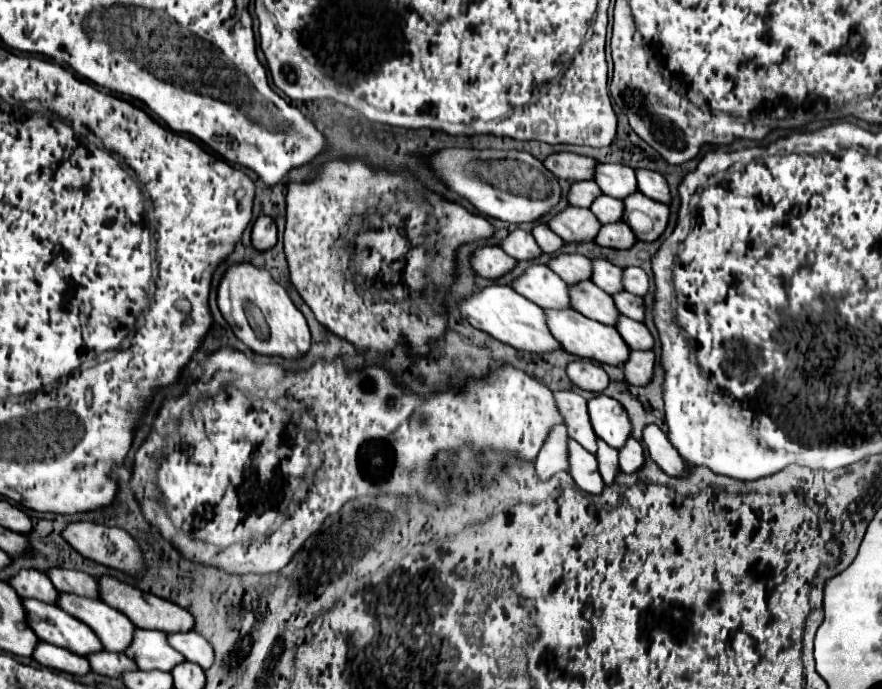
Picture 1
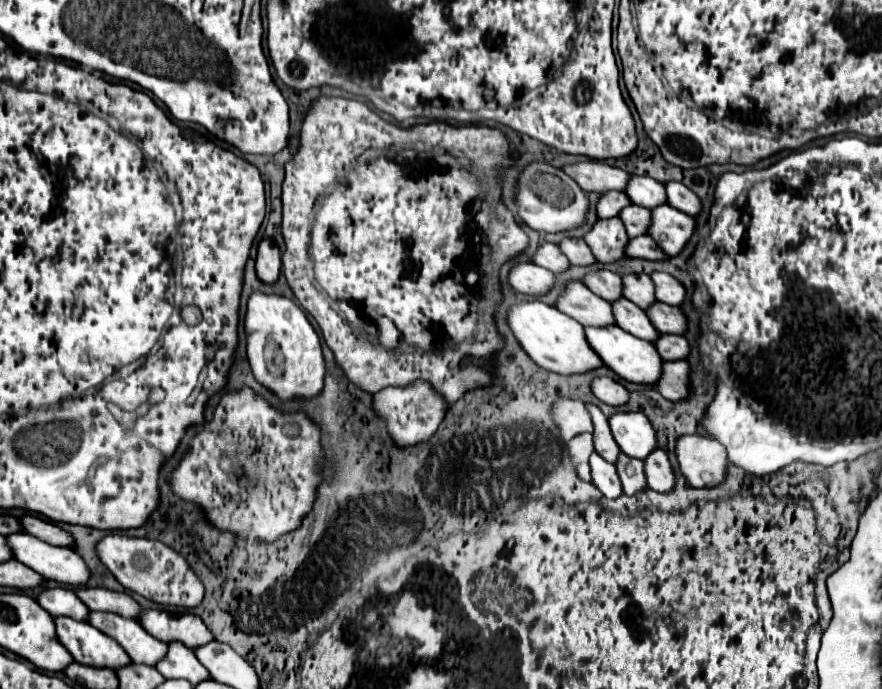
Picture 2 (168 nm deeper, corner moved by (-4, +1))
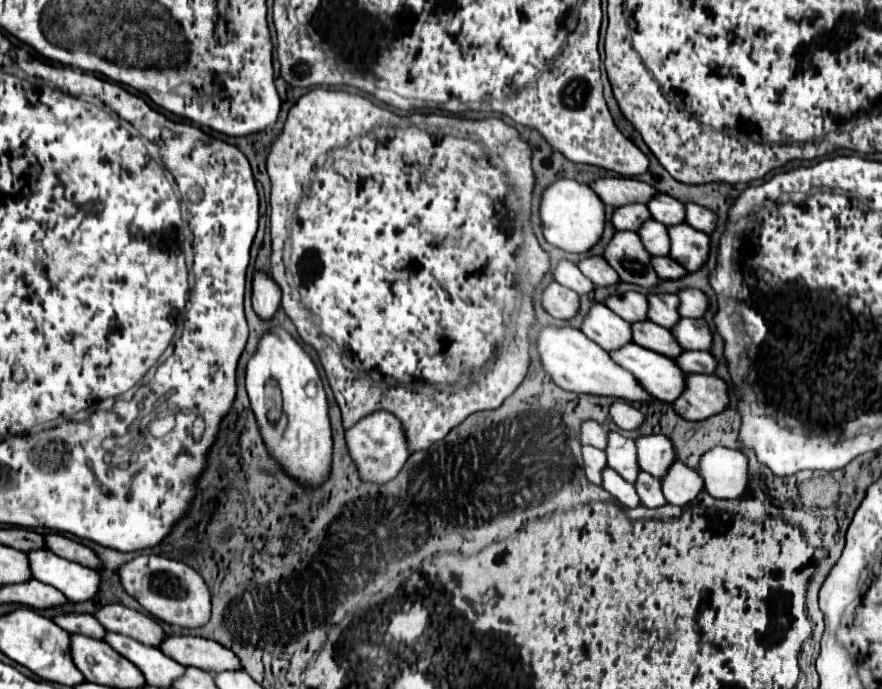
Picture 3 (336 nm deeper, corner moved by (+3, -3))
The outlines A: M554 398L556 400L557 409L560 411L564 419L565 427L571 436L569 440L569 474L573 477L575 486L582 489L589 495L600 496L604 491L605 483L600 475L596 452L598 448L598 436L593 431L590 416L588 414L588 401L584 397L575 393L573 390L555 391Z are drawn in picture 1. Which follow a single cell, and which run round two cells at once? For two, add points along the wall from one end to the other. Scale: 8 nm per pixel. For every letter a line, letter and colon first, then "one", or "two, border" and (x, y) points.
A: two, border (571, 440), (575, 440), (594, 454)

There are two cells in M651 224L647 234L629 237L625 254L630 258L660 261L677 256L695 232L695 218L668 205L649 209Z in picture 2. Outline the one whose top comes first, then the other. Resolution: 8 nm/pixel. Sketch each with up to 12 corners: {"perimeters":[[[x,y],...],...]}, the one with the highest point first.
{"perimeters":[[[668,205],[649,209],[647,228],[667,257],[695,232],[695,218]],[[647,234],[629,237],[630,258],[660,261],[667,257]]]}

